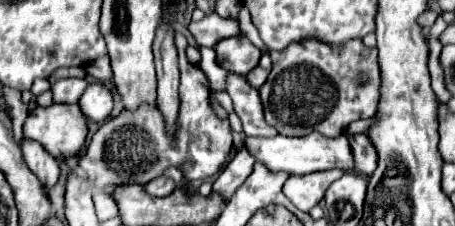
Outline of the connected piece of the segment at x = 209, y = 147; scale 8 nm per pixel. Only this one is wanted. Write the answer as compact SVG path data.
M174 34L174 44L178 51L180 70L180 112L176 120L176 130L170 134L166 122L156 104L142 104L136 110L122 110L116 118L108 120L92 136L86 154L80 156L78 166L94 182L96 188L110 192L128 184L148 184L152 178L164 174L166 168L178 168L188 182L204 180L216 174L232 148L232 132L228 120L220 120L210 108L210 88L204 72L190 64L186 58L186 38L184 34Z

